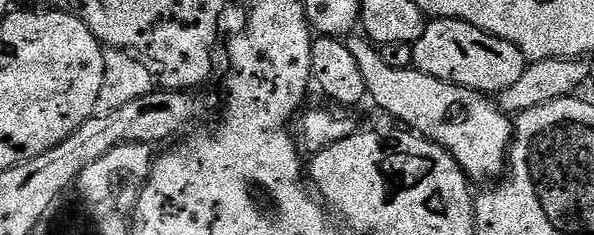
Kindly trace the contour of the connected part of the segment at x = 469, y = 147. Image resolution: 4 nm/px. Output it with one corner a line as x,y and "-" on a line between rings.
350,37
348,44
351,56
355,56
355,61
363,72
366,95
371,102
373,98
379,109
398,118
401,121
398,123
404,124
422,138
430,138
443,149
449,150
470,179
478,178
479,181
488,183
500,179
506,173
515,122
496,101
475,90
464,90
461,86
444,82
435,76
427,76
416,68
391,68
391,64
383,60
380,49
364,37

